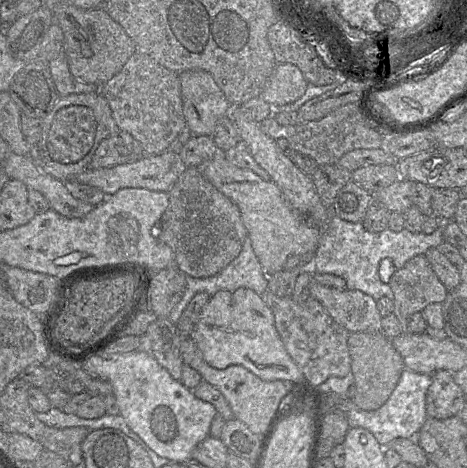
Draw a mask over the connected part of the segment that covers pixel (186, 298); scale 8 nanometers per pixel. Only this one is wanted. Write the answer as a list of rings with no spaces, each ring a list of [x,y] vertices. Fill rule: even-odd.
[[[248,237],[244,240],[239,256],[218,274],[207,278],[186,276],[183,296],[166,319],[177,324],[197,293],[204,292],[213,296],[218,291],[234,291],[239,288],[251,289],[261,296],[268,290],[268,276],[255,255]]]

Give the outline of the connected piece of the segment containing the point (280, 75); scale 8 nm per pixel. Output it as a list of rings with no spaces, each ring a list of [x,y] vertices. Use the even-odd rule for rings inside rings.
[[[276,64],[260,96],[272,107],[283,106],[301,98],[307,85],[307,80],[297,66]]]

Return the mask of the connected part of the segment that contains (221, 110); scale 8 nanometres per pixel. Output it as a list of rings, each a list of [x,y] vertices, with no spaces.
[[[184,71],[179,80],[187,131],[212,136],[218,120],[230,114],[230,103],[208,72]]]

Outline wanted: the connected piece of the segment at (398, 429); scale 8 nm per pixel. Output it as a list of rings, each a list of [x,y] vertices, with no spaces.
[[[405,368],[392,395],[379,409],[364,411],[352,404],[352,408],[345,413],[350,428],[362,427],[369,430],[383,447],[388,447],[397,438],[415,439],[428,418],[426,393],[431,383],[431,374],[417,373]]]

